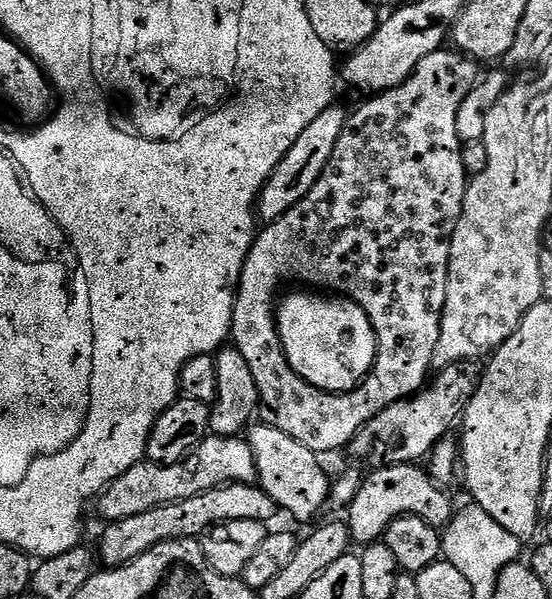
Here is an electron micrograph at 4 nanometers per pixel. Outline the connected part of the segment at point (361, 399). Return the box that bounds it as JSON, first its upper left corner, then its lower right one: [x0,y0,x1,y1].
[231,49,478,457]

